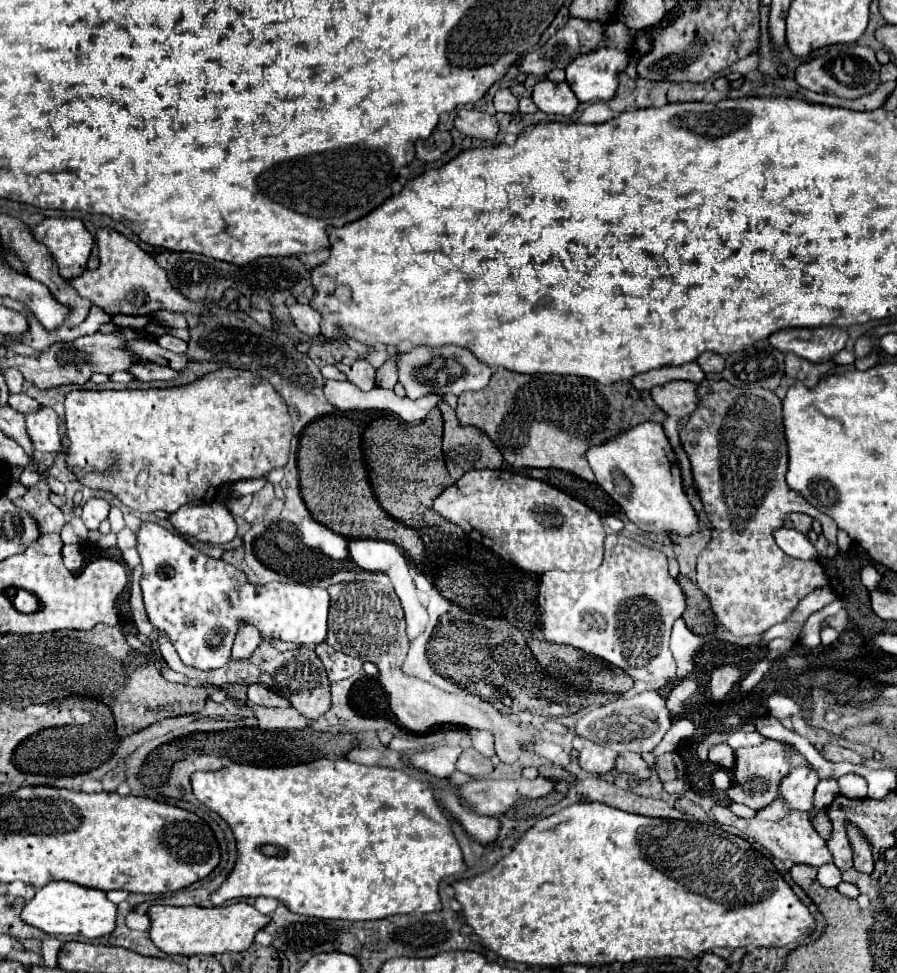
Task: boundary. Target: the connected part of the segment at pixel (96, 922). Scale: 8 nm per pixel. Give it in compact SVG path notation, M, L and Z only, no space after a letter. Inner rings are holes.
M54 881L36 889L36 897L26 903L22 919L50 935L84 935L86 939L100 939L114 933L118 907L100 889L86 889L70 881Z

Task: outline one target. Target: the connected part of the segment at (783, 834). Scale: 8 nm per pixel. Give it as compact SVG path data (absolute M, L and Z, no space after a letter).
M786 801L770 803L768 807L758 811L758 815L754 819L740 819L728 807L722 807L722 805L712 807L712 815L722 825L730 825L730 827L738 827L738 829L746 831L752 841L756 841L762 847L766 847L768 851L772 851L772 855L780 861L806 863L812 867L822 867L826 863L834 863L832 853L830 853L826 841L820 841L820 835L816 833L814 825L810 821L810 815L806 811L794 811Z

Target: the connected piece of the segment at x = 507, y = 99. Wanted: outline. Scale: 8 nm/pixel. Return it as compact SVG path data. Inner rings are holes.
M502 89L494 95L494 107L500 113L514 113L518 111L518 99L508 89Z

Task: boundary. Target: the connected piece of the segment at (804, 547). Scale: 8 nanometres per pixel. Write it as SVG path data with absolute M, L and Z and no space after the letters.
M782 527L774 533L774 537L776 537L778 547L794 559L802 559L802 561L818 561L820 559L820 553L814 547L814 543L810 543L808 537L798 531Z

